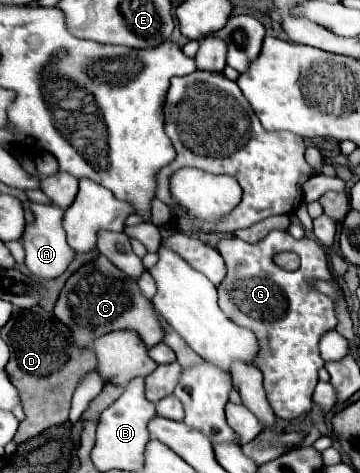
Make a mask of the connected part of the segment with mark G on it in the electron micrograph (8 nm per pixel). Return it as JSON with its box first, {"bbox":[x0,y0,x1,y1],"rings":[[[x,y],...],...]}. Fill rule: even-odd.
{"bbox":[218,230,336,418],"rings":[[[274,230],[260,242],[244,242],[240,238],[222,238],[218,242],[218,252],[224,258],[228,266],[228,274],[224,282],[218,286],[218,304],[224,310],[224,314],[234,320],[240,326],[250,328],[258,342],[260,342],[260,354],[258,354],[258,368],[264,374],[264,388],[268,394],[268,400],[276,412],[278,418],[298,418],[312,408],[312,394],[314,386],[318,382],[318,370],[324,366],[324,360],[320,358],[318,342],[324,332],[336,328],[336,312],[334,312],[334,300],[326,294],[320,294],[318,290],[310,290],[312,280],[328,280],[332,278],[332,272],[328,268],[328,258],[324,248],[312,240],[312,238],[292,238],[284,230]],[[278,252],[296,252],[300,256],[300,268],[296,272],[286,272],[282,270],[276,262],[274,256]]]}

